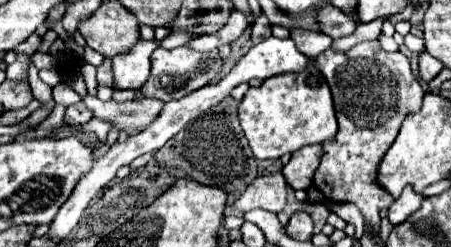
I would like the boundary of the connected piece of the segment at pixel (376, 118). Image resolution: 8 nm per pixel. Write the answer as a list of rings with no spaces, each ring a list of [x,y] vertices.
[[[378,40],[360,42],[356,48],[336,52],[332,48],[318,54],[316,68],[324,74],[338,118],[338,134],[322,144],[324,156],[314,174],[314,186],[332,202],[352,202],[372,226],[380,226],[380,210],[394,198],[374,182],[378,162],[396,140],[404,118],[422,108],[424,90],[412,74],[410,62],[402,52],[382,50]]]

